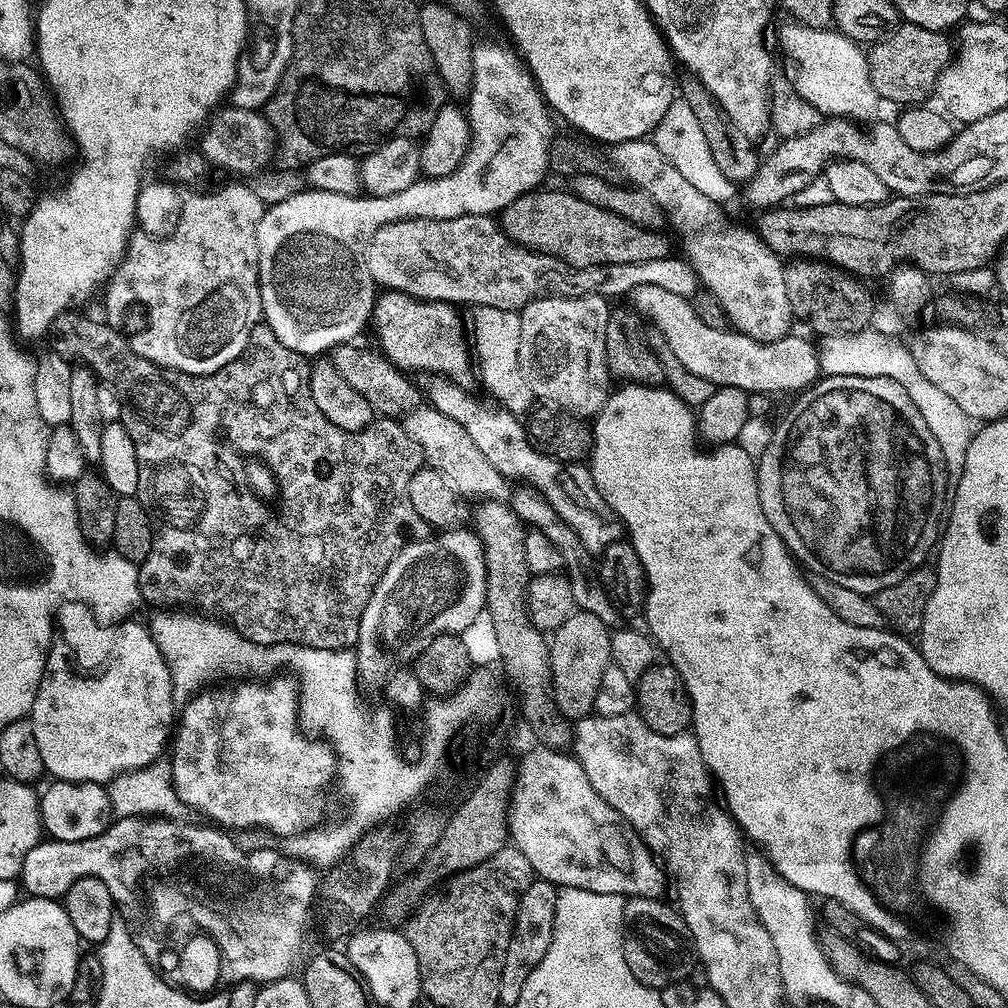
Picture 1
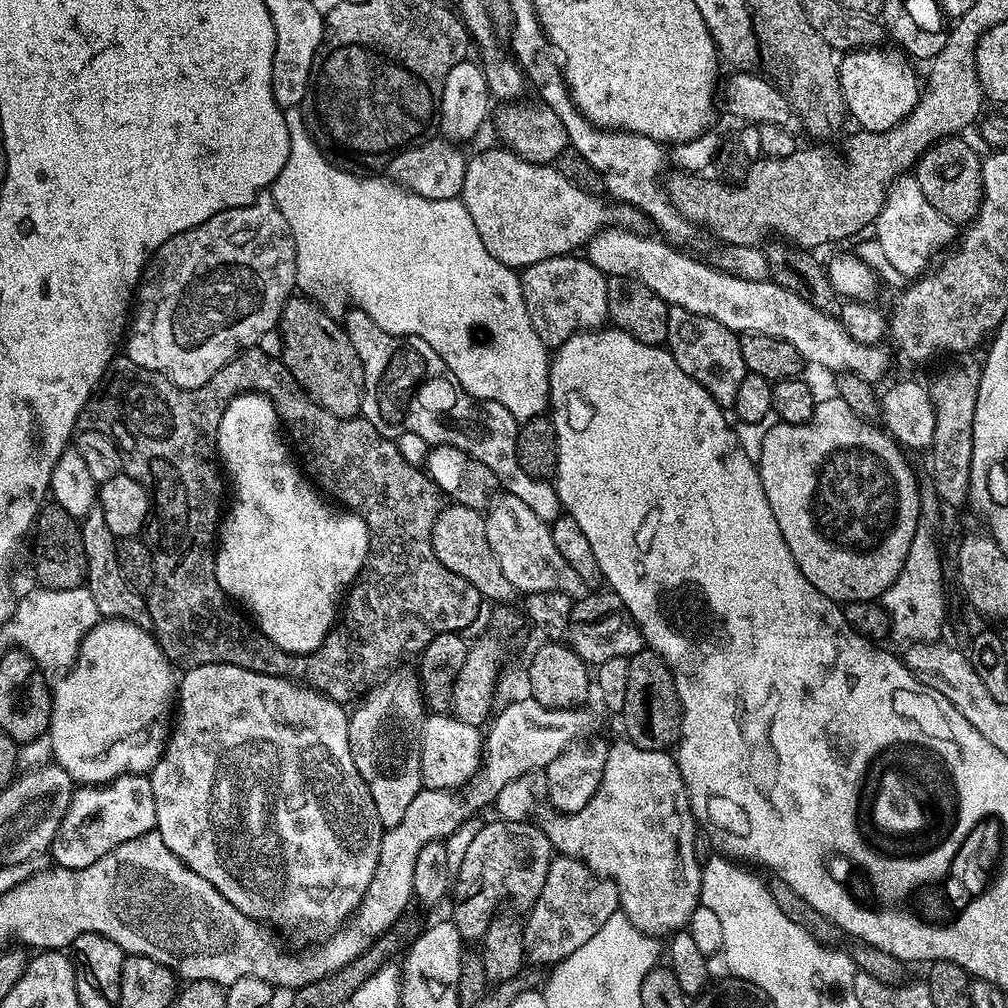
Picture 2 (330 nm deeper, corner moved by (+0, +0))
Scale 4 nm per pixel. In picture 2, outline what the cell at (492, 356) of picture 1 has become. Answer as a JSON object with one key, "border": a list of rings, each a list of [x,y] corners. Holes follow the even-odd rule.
{"border":[[[300,108],[284,109],[286,130],[290,130],[290,154],[286,158],[286,166],[282,166],[282,174],[278,174],[278,178],[270,189],[272,200],[278,206],[278,210],[282,210],[282,218],[286,218],[296,243],[296,288],[301,293],[308,294],[311,293],[312,284],[324,284],[327,282],[328,276],[333,276],[348,291],[349,298],[356,303],[353,305],[368,315],[375,324],[382,326],[382,330],[395,336],[406,336],[428,343],[434,350],[434,354],[438,354],[438,358],[442,358],[442,362],[446,362],[446,366],[450,366],[454,378],[458,378],[460,385],[469,389],[473,396],[484,402],[506,406],[506,410],[510,410],[510,414],[514,414],[517,422],[545,415],[548,408],[550,349],[547,344],[542,342],[542,338],[538,338],[538,330],[534,330],[534,322],[530,322],[530,314],[526,310],[526,302],[524,301],[524,291],[520,285],[521,277],[518,275],[517,269],[508,268],[497,258],[494,258],[489,250],[486,250],[463,201],[460,198],[454,200],[422,198],[418,194],[406,190],[395,180],[385,178],[383,175],[381,175],[382,177],[355,176],[354,173],[347,172],[344,168],[335,168],[324,157],[324,152],[316,145],[315,138],[308,133],[302,113]]]}

